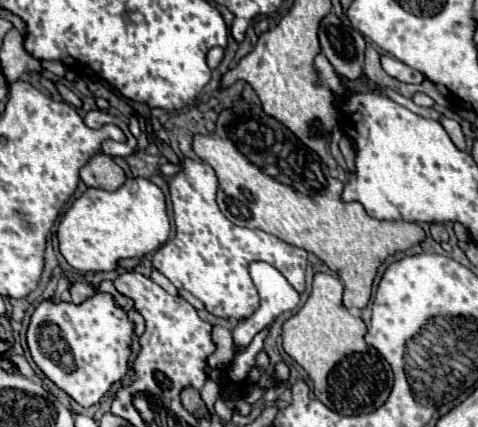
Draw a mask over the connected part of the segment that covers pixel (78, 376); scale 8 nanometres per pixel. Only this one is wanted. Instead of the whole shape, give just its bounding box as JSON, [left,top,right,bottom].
[26,292,133,408]

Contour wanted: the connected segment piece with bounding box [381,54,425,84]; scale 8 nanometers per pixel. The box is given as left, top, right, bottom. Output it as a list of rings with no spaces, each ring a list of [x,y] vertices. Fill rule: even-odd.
[[[383,54],[383,56],[381,56],[381,66],[383,66],[383,70],[385,70],[391,78],[401,80],[401,82],[419,84],[419,82],[423,82],[423,78],[425,78],[421,72],[413,70],[411,66],[403,64],[401,60],[397,60],[397,58],[389,56],[389,54]]]

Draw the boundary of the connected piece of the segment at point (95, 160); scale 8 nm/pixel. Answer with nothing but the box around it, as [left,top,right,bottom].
[81,154,125,190]

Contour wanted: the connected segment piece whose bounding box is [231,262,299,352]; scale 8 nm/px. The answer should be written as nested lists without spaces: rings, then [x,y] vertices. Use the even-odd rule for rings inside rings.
[[[253,262],[249,268],[249,274],[259,290],[261,306],[255,310],[255,314],[247,320],[241,320],[233,328],[233,346],[239,346],[241,352],[251,344],[255,334],[271,326],[271,322],[287,310],[297,308],[299,294],[293,290],[293,286],[283,278],[279,270],[265,262]]]

